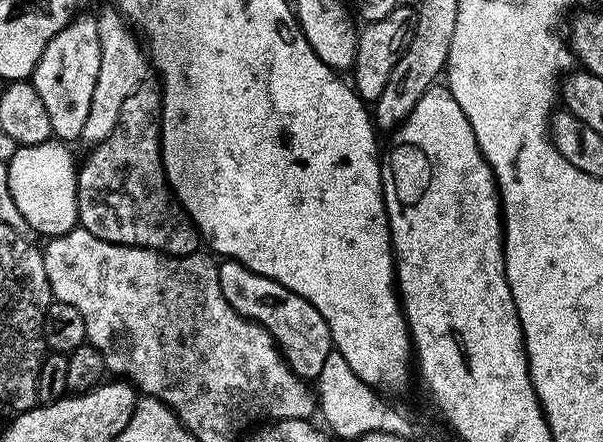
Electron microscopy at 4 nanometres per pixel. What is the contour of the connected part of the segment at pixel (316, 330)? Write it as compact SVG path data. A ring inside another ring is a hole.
M221 260L218 264L218 283L222 287L222 295L226 295L226 303L230 303L238 315L258 323L275 339L280 346L280 354L299 377L315 379L320 376L326 355L334 351L334 346L326 319L318 315L310 302L282 287L282 283L250 271L250 267L241 261Z

